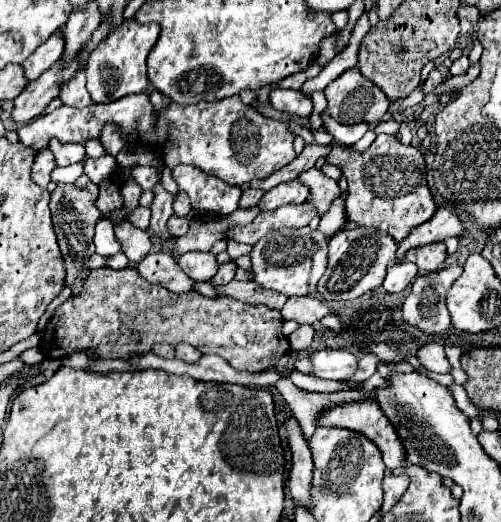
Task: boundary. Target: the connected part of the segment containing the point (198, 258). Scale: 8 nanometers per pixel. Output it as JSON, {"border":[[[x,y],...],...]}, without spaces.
{"border":[[[191,251],[191,253],[183,253],[177,259],[177,265],[187,271],[187,275],[193,281],[211,281],[211,277],[215,275],[219,263],[215,259],[215,255],[207,253],[207,251]]]}

